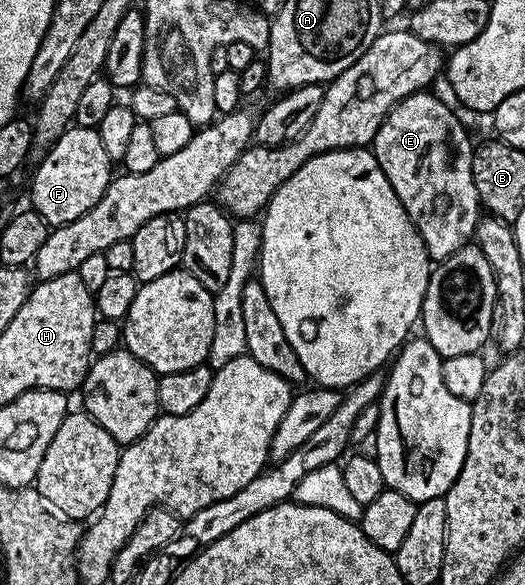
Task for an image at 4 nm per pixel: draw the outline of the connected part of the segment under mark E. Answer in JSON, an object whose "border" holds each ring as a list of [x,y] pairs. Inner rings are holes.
{"border":[[[432,90],[407,96],[379,125],[371,150],[379,161],[395,197],[407,209],[430,260],[451,257],[474,238],[479,218],[477,190],[471,173],[474,140],[469,140],[461,119]]]}

